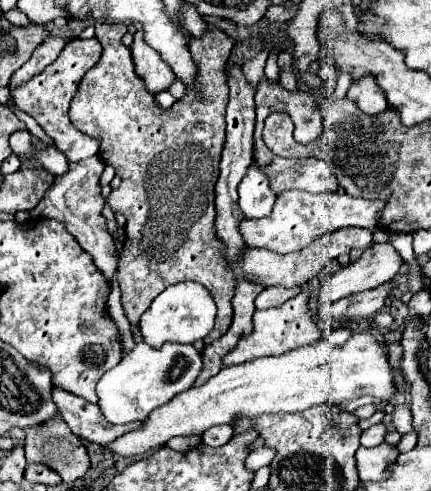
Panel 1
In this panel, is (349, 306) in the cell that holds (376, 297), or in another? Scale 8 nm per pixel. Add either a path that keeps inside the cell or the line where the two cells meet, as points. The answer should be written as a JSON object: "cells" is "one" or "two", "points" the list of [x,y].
{"cells":"one","points":[[365,304]]}

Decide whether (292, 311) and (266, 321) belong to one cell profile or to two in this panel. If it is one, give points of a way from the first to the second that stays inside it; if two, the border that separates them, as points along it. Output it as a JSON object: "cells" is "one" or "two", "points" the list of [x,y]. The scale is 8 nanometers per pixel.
{"cells":"one","points":[[279,318]]}

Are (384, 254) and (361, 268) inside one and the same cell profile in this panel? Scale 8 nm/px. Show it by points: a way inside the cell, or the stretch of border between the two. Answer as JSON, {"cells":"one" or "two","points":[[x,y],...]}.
{"cells":"one","points":[[367,270]]}

